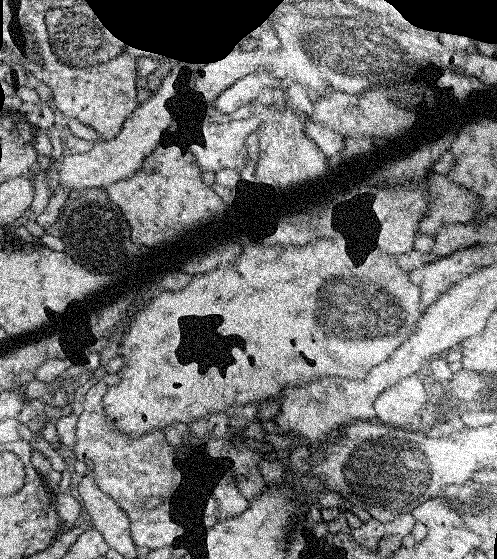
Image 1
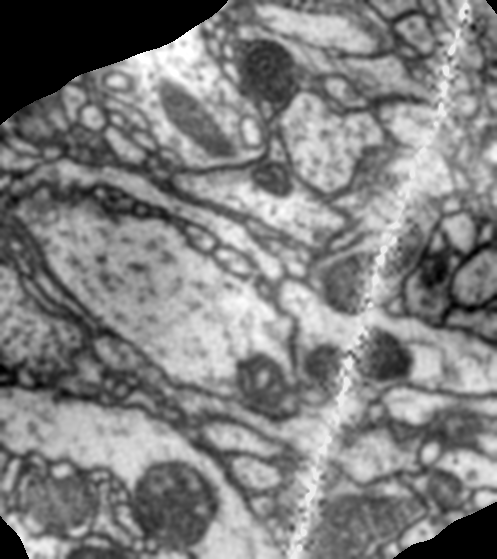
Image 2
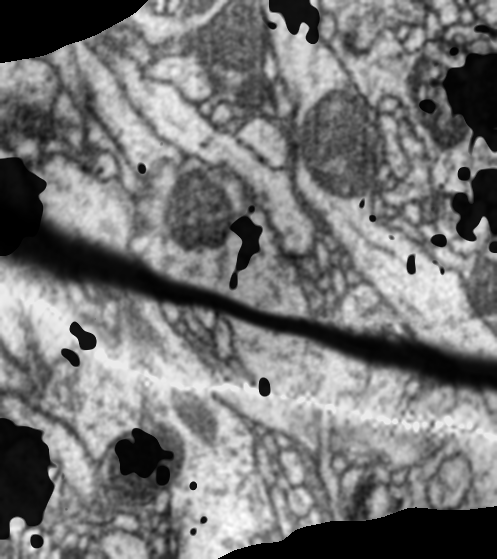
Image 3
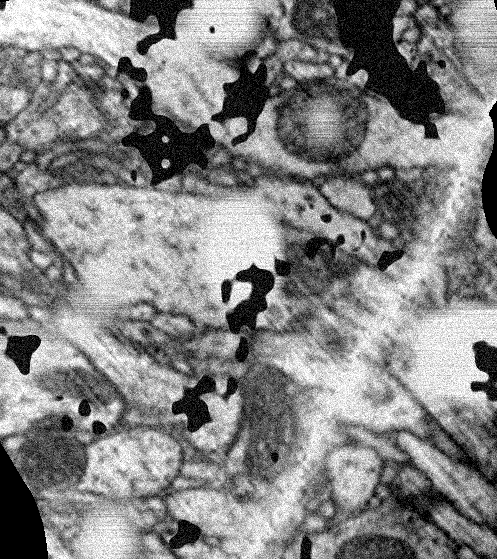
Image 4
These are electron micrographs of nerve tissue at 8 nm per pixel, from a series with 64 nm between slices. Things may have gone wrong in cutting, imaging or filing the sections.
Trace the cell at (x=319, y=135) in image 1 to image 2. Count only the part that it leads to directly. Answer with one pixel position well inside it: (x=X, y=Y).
(x=458, y=232)

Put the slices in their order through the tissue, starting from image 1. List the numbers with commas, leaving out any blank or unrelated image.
1, 3, 4, 2

